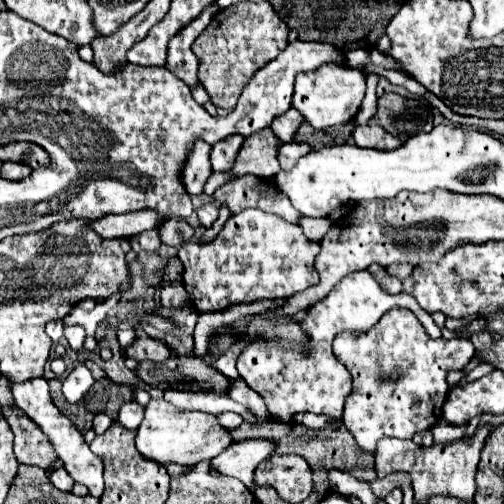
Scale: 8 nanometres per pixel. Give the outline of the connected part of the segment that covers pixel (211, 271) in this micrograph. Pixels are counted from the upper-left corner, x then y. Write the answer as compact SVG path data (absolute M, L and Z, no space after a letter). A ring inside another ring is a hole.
M244 210L228 218L214 242L182 244L178 258L184 264L182 284L190 294L190 300L194 304L198 304L198 300L206 300L206 306L194 308L198 312L218 312L234 304L290 298L304 288L316 286L318 272L314 263L319 252L320 244L304 241L304 232L300 226L262 210Z

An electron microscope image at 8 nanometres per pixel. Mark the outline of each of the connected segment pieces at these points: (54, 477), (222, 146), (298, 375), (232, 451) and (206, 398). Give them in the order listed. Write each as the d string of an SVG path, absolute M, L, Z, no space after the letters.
M58 468L58 470L50 472L50 480L52 480L52 484L54 484L58 490L62 490L62 492L70 492L72 486L74 486L74 480L70 478L70 474L68 474L64 468Z
M234 134L234 136L228 136L226 140L220 140L212 146L212 152L210 152L210 162L212 162L212 172L230 172L232 166L234 166L234 160L236 160L236 154L242 146L244 138Z
M372 264L370 272L362 270L344 276L322 302L318 300L308 308L307 316L300 322L302 332L306 332L308 336L308 346L298 348L282 342L254 342L242 352L242 356L238 358L238 372L246 380L246 384L264 398L272 418L280 422L290 422L296 412L342 418L344 400L352 388L350 372L346 372L346 366L340 364L332 354L332 340L342 330L370 330L382 314L394 307L400 307L409 309L417 316L430 338L441 337L441 330L431 315L420 307L413 296L400 292L402 282L398 278L388 276L386 268L380 264Z
M248 438L232 442L220 456L210 460L210 466L224 476L238 478L254 494L254 470L256 466L274 454L276 442L266 438Z
M166 390L164 398L182 410L202 410L208 414L222 414L222 412L236 412L248 424L260 424L258 418L242 404L234 402L228 394L218 392L188 392L188 390Z

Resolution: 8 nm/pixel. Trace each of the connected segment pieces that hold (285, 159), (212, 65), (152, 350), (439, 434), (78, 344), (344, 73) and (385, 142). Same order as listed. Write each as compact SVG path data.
M292 142L292 144L282 144L280 146L280 154L278 154L278 160L280 160L280 168L282 170L290 170L296 166L296 162L306 156L312 148L308 144L300 144L300 142Z
M238 2L220 10L208 28L194 40L192 52L198 58L198 80L216 108L234 110L242 88L258 68L266 66L288 46L288 26L268 2Z
M136 328L136 340L126 348L126 354L128 358L134 358L138 362L164 362L166 358L170 358L170 346L166 342L150 338L142 328Z
M442 418L442 420L438 420L438 424L434 424L432 434L438 444L448 444L452 440L460 440L466 434L466 428L468 428L468 422L456 426L456 424L450 424Z
M64 326L64 338L68 340L70 348L72 348L74 352L78 352L78 350L82 350L82 346L84 346L86 332L84 332L82 326Z
M324 64L322 68L298 74L296 76L296 88L294 88L294 100L292 106L304 116L308 124L314 128L330 128L338 124L346 124L354 120L366 92L366 78L356 68L338 66L338 64Z
M358 126L354 130L354 144L360 148L374 148L374 150L392 150L398 148L402 142L394 136L390 136L386 130L378 126Z

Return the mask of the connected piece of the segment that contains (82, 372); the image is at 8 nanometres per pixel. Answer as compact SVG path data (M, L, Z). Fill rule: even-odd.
M78 364L62 382L62 392L71 404L80 402L94 384L92 374L84 364Z

